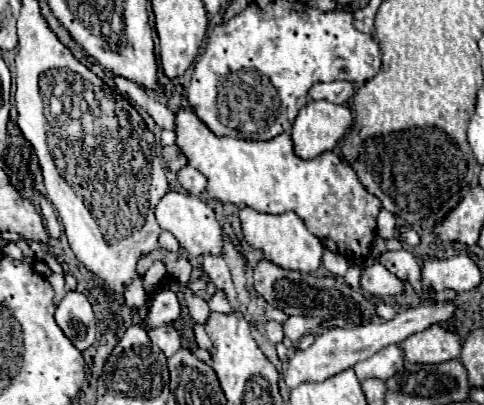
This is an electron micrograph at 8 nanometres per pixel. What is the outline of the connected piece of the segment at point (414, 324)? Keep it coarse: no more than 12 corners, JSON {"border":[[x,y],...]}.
{"border":[[420,304],[380,324],[332,328],[288,362],[286,384],[320,382],[452,316]]}

